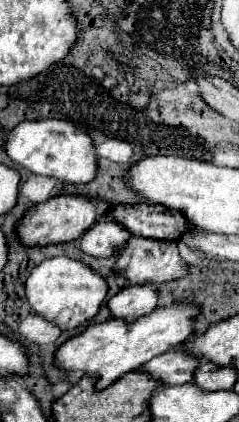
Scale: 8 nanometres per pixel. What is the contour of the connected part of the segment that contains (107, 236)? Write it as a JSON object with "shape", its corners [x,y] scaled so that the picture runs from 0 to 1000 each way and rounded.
{"shape":[[[439,517],[431,526],[406,526],[381,545],[364,545],[364,555],[347,555],[339,592],[372,607],[473,611],[498,592],[523,588],[540,564],[548,550],[531,550],[498,526]]]}

